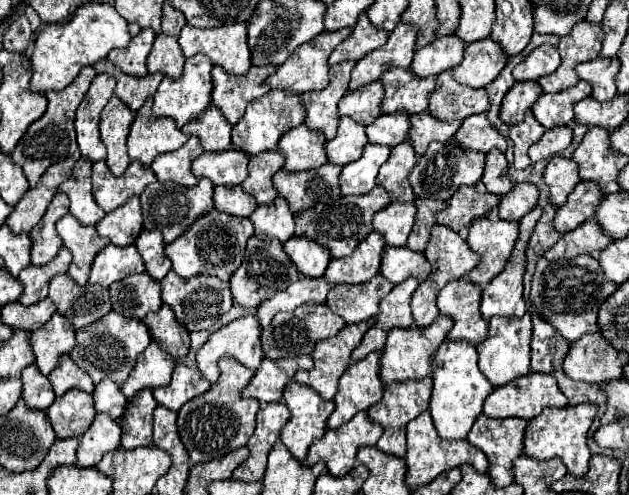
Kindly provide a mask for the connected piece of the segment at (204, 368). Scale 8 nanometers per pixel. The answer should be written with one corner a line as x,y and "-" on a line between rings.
251,313
247,317
235,319
221,329
217,329
207,343
197,351
197,369
201,375
215,383
219,377
219,359
223,355
235,357
249,369
257,369
263,361
261,349
261,325
257,325
257,317

